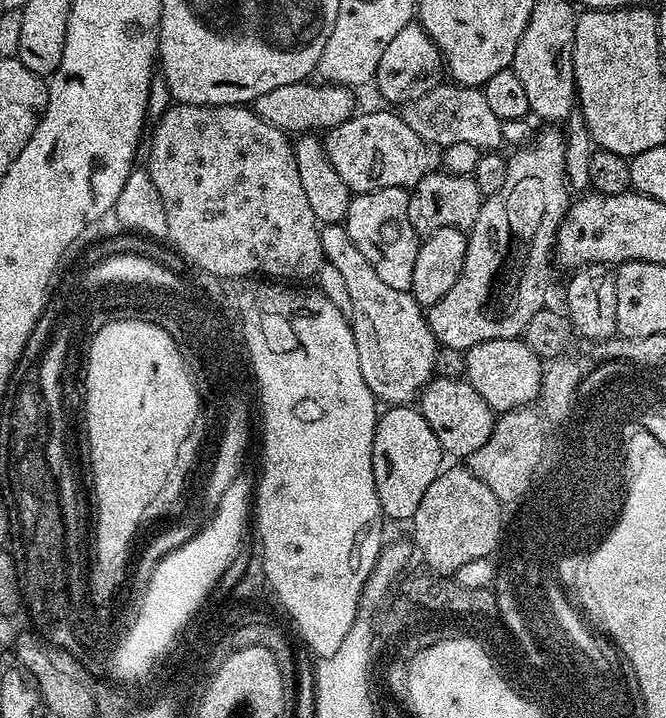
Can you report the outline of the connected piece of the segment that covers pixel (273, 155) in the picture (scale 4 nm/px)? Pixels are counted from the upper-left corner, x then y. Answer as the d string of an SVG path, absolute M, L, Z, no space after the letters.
M176 102L164 111L164 115L159 117L157 124L160 125L157 126L156 133L152 136L152 145L148 148L148 161L146 161L146 167L150 174L150 178L154 182L154 186L158 190L158 194L162 198L162 206L166 206L166 226L168 227L167 239L169 241L172 240L173 246L176 247L194 267L200 268L199 271L201 273L208 273L210 275L220 274L223 278L230 278L230 276L248 276L244 278L279 278L284 282L300 282L296 280L302 279L303 276L308 276L308 278L315 277L316 271L326 263L324 251L322 250L322 244L320 242L321 225L316 219L314 210L310 210L310 201L306 199L306 193L302 191L302 182L298 178L298 162L294 162L294 154L292 153L293 145L290 143L286 133L282 130L278 130L274 126L270 126L251 107L238 104L181 104Z

